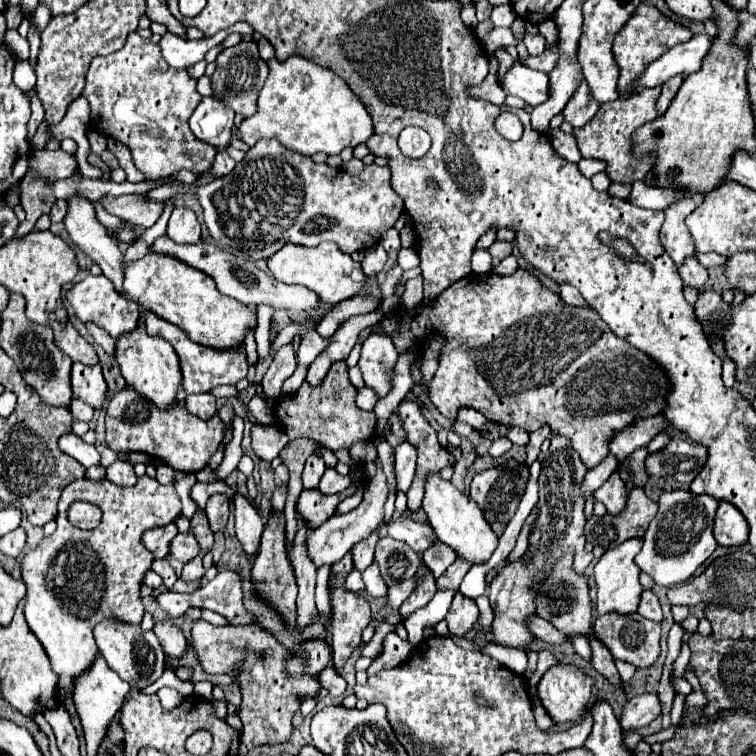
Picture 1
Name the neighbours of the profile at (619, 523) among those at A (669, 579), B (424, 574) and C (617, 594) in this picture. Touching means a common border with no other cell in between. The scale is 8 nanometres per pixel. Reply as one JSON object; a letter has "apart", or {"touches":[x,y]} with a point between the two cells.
{"A":{"touches":[651,519]},"B":"apart","C":{"touches":[628,538]}}

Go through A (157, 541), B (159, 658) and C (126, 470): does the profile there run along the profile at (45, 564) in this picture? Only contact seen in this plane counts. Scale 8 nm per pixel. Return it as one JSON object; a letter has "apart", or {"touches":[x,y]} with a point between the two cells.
{"A":{"touches":[146,530]},"B":{"touches":[105,619]},"C":{"touches":[119,485]}}

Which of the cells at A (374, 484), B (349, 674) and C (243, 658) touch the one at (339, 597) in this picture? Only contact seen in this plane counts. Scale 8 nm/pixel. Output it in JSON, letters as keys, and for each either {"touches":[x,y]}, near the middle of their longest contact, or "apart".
{"A":{"touches":[341,559]},"B":{"touches":[346,660]},"C":{"touches":[331,648]}}

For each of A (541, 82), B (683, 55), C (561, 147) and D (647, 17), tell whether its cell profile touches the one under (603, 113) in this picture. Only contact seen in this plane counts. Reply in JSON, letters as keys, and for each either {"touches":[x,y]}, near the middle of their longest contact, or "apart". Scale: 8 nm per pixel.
{"A":"apart","B":{"touches":[648,88]},"C":{"touches":[577,146]},"D":{"touches":[627,93]}}

